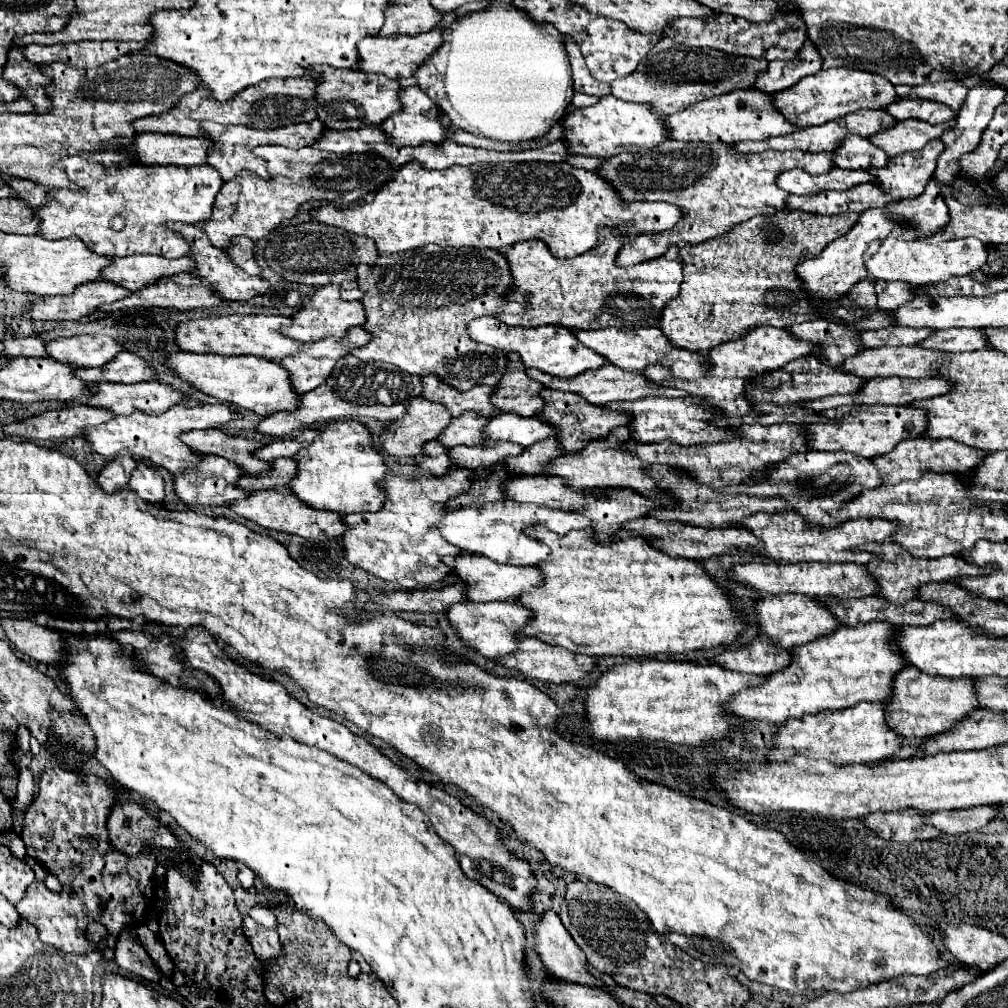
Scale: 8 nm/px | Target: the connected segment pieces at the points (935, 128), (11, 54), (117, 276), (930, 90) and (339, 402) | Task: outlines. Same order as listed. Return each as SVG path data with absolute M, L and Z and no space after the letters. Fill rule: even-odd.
M904 119L904 121L896 121L888 129L882 129L880 133L874 133L868 139L876 147L880 147L886 155L894 157L904 151L922 149L922 145L926 145L932 139L938 139L940 133L944 133L948 127L950 123L948 125L928 125L916 119Z
M20 47L8 51L8 61L4 65L2 77L10 83L14 83L26 99L34 105L34 113L46 113L50 109L48 97L44 97L44 77L36 73L38 65L28 65L24 61L24 55L20 53Z
M128 255L128 257L114 257L110 265L104 267L102 277L104 281L116 283L128 291L136 291L160 275L178 275L180 269L188 269L192 265L188 257L168 259L162 255Z
M938 81L938 83L924 83L910 89L910 93L902 99L928 99L948 105L952 111L958 111L964 103L968 89L964 89L958 81Z
M352 355L342 357L328 379L298 397L298 407L294 411L278 411L274 415L262 417L256 425L256 431L262 435L284 437L292 435L300 427L310 427L314 423L324 421L340 421L340 419L378 419L392 421L392 417L400 417L404 413L404 405L408 405L410 397L420 395L420 377L400 373L400 369L392 369L392 365L376 365L360 361Z

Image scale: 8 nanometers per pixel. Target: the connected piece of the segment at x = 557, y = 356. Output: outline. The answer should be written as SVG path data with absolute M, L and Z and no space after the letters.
M484 315L484 317L476 317L468 323L468 335L474 341L486 343L486 345L500 349L504 353L514 351L526 367L536 367L536 369L540 369L548 375L554 375L554 377L572 377L576 373L582 373L584 369L596 369L596 367L608 363L598 353L592 353L590 349L580 345L580 341L576 341L576 337L572 337L572 333L566 327L554 327L554 325L508 327L506 323L498 321L496 317Z

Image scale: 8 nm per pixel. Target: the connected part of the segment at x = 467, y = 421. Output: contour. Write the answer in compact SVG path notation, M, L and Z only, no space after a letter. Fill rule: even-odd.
M462 413L460 417L454 417L446 429L440 431L440 437L436 437L438 443L444 447L456 447L456 445L478 445L486 441L486 437L480 437L480 429L484 427L484 421L488 421L486 415L478 413Z

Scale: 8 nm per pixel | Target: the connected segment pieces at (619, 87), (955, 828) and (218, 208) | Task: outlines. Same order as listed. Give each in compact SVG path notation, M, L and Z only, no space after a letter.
M662 37L652 53L640 61L634 73L610 83L610 95L622 101L646 103L660 115L672 115L684 109L684 105L724 95L734 89L746 89L744 81L750 81L754 73L760 73L764 63L766 61L754 61L748 57L732 57L716 49L688 49L684 45L676 45L670 37Z
M992 805L984 807L968 807L968 809L952 809L952 811L940 811L930 813L924 823L936 827L938 831L946 835L960 835L960 833L974 833L980 831L980 827L988 825L998 815L998 809Z
M260 145L252 149L256 157L266 159L270 179L262 179L252 171L240 171L232 181L220 187L218 199L212 207L212 217L200 223L202 233L214 247L228 247L236 235L254 241L264 239L284 219L292 219L302 203L328 201L338 207L358 201L368 193L376 193L384 181L394 175L394 167L372 155L334 155L312 147L286 149L280 145Z

